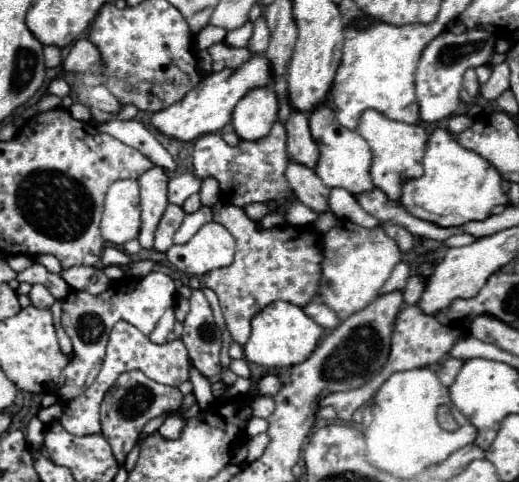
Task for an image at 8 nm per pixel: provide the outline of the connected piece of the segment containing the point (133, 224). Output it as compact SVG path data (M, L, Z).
M138 178L116 180L104 194L102 238L108 244L122 246L140 234L140 198Z

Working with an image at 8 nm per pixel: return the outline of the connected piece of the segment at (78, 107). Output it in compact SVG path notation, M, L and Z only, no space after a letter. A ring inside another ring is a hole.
M72 104L68 108L68 112L72 114L72 118L76 118L80 122L90 122L90 110L84 104Z

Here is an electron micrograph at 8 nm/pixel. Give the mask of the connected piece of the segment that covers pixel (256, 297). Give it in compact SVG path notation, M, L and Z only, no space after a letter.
M228 202L212 206L214 220L220 222L236 240L234 262L226 268L206 272L202 276L204 286L216 292L226 326L238 344L246 344L250 338L250 320L268 304L276 300L306 306L314 300L320 284L322 270L322 246L318 232L312 226L282 226L282 228L260 228L254 224L242 208Z

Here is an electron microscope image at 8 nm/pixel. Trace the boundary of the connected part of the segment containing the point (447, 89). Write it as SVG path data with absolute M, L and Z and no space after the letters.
M466 30L462 34L442 32L424 48L416 70L416 102L420 106L422 122L438 122L456 112L460 104L460 86L464 72L468 68L482 66L492 56L494 40L496 36L486 30Z

